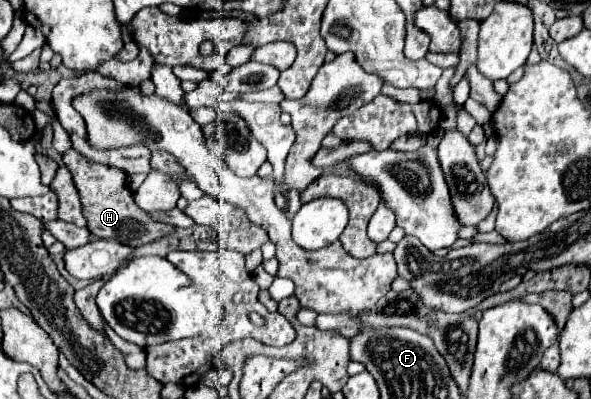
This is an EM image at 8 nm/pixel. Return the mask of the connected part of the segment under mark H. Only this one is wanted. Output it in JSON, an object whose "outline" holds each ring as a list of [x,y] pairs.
{"outline":[[[70,149],[64,155],[64,165],[68,167],[68,171],[74,177],[76,189],[78,189],[82,205],[84,205],[84,217],[88,221],[88,229],[92,231],[92,235],[96,239],[114,239],[122,245],[138,247],[144,243],[152,243],[152,241],[168,235],[174,229],[170,225],[152,221],[148,217],[148,213],[142,211],[134,203],[134,197],[126,187],[126,173],[116,171],[114,167],[90,163],[90,161],[82,159],[82,155],[78,155],[78,151],[74,151],[74,149]]]}

